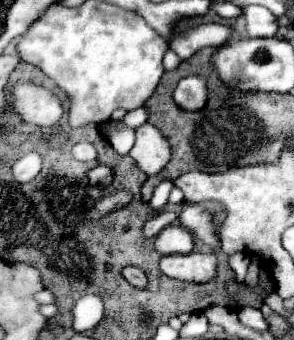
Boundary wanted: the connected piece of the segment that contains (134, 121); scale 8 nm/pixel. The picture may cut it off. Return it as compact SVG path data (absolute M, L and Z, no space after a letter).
M143 106L143 108L135 108L135 110L127 112L125 118L123 118L123 122L129 124L131 128L139 128L141 124L147 122L147 118L149 118L149 110Z

